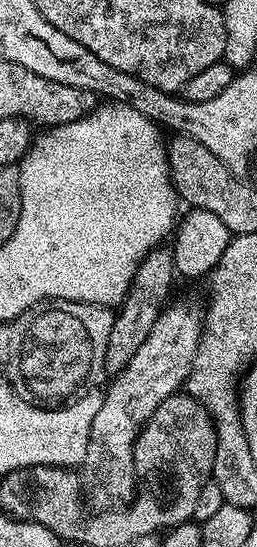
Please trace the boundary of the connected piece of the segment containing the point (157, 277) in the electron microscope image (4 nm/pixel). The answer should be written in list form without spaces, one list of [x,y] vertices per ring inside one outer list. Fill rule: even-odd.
[[[166,247],[154,249],[141,261],[134,273],[133,281],[129,291],[123,297],[121,305],[115,314],[112,331],[109,332],[109,339],[104,349],[104,355],[100,360],[100,367],[108,377],[119,374],[132,359],[137,348],[148,337],[148,332],[155,325],[164,306],[169,300],[168,295],[175,281],[173,252]]]

